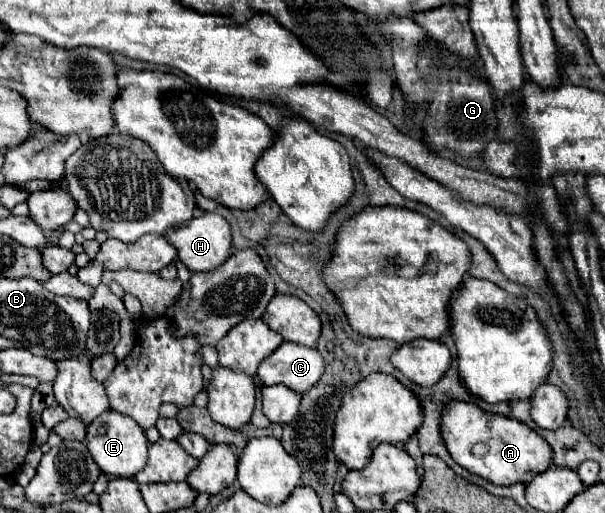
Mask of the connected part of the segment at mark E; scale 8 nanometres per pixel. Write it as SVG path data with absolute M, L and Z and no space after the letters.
M113 409L99 415L87 427L85 445L91 453L91 457L95 459L95 463L99 465L99 469L105 475L111 475L111 477L133 477L147 463L147 445L149 443L147 443L147 437L143 433L143 429L131 417L121 415Z

